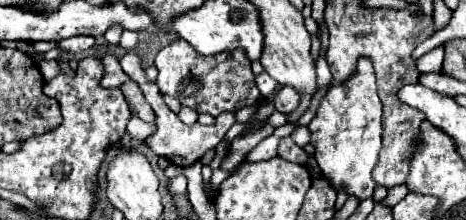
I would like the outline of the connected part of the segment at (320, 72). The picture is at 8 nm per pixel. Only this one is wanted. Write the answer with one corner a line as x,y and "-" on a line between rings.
325,56
317,58
317,84
319,84
319,90
329,88
329,84
331,84
331,72
329,72

